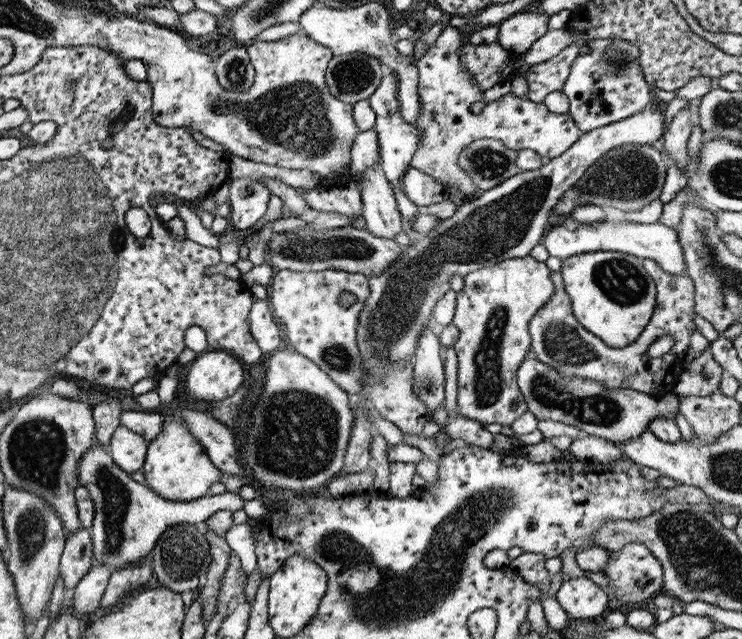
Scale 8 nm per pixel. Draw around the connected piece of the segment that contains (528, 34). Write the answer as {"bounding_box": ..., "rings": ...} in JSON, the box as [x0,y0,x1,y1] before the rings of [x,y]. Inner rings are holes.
{"bounding_box":[494,10,549,55],"rings":[[[523,10],[499,23],[494,38],[505,52],[520,55],[549,30],[549,16]]]}

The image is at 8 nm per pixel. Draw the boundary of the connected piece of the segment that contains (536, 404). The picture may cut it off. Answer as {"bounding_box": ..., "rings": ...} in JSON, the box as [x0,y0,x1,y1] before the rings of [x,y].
{"bounding_box":[516,350,679,445],"rings":[[[531,350],[527,351],[519,364],[516,384],[527,411],[537,421],[547,419],[576,426],[583,434],[599,436],[614,445],[635,440],[639,434],[648,430],[648,422],[655,417],[665,417],[674,421],[679,410],[679,400],[673,392],[660,397],[651,397],[627,388],[605,389],[593,380],[563,378],[553,368],[539,363]]]}

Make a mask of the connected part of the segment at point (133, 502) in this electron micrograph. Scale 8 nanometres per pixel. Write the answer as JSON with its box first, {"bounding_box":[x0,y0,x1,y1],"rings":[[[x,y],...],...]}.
{"bounding_box":[77,438,243,574],"rings":[[[95,438],[92,442],[82,459],[79,459],[77,478],[78,484],[87,489],[94,507],[92,524],[89,526],[93,562],[106,566],[110,574],[149,555],[155,541],[167,527],[185,523],[202,527],[204,521],[217,511],[233,513],[243,510],[243,500],[238,494],[227,490],[215,496],[203,496],[185,502],[163,500],[156,492],[131,479],[127,472],[119,468],[108,447],[97,444]]]}

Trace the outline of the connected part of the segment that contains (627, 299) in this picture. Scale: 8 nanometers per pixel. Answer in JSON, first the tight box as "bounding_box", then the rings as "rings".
{"bounding_box":[559,251,656,348],"rings":[[[619,251],[583,252],[563,258],[559,272],[574,317],[587,332],[600,338],[607,346],[623,348],[631,344],[649,322],[654,311],[656,288],[653,279],[643,268],[642,258]]]}

